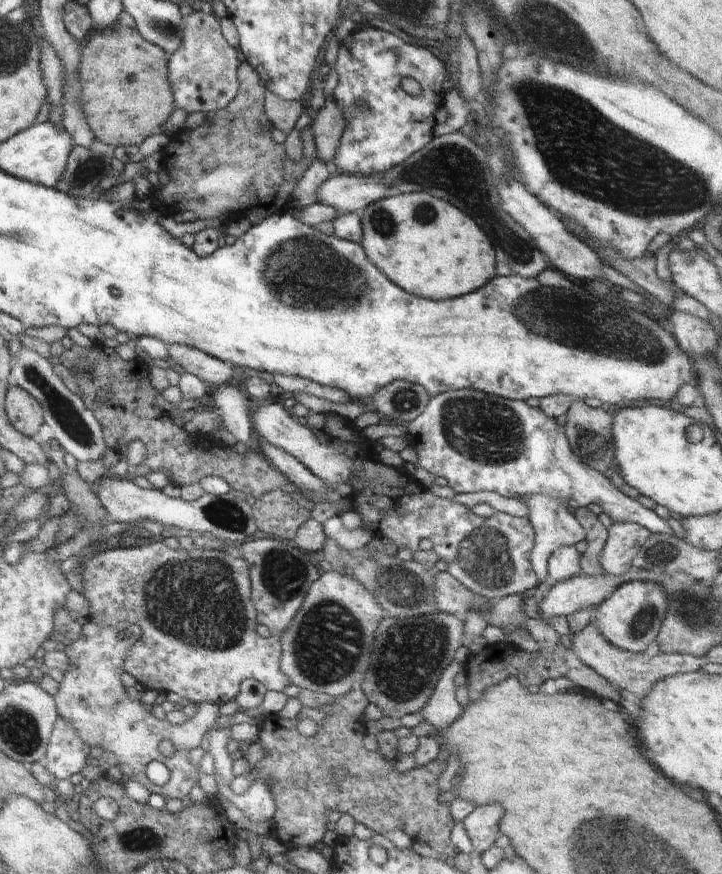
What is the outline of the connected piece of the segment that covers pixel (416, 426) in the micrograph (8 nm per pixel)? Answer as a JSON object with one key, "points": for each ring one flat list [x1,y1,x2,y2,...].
{"points":[[470,388,450,389,438,396,431,396,422,414,404,425,409,445,418,456,415,466,432,472,434,476,446,478,456,493,490,491,506,498,522,499,538,494,558,496,566,501,574,498,580,507,598,504,614,523,633,522,654,534,676,534,682,537,681,530,672,521,661,519,652,509,647,509,636,499,622,493,603,473,582,464,570,448,564,427,555,418,546,416,540,407,530,407,526,401,506,400]]}

